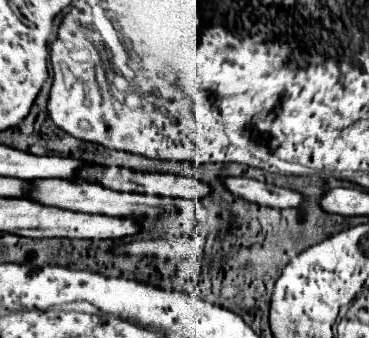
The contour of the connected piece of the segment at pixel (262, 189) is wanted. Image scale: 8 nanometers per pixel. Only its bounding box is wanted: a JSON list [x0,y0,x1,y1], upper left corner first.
[222,178,302,208]

